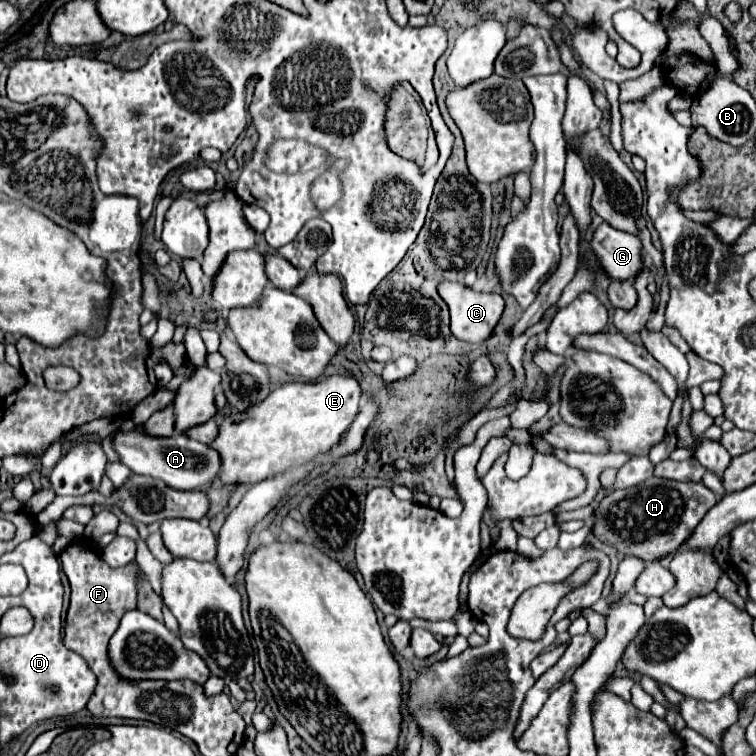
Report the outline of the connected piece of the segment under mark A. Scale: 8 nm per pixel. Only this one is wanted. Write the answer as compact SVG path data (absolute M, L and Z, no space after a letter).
M133 431L125 435L119 433L115 437L115 451L119 453L121 463L125 463L133 473L159 479L167 487L177 489L177 491L201 491L203 487L217 481L219 471L221 471L219 453L205 443L189 439L187 435L155 439L155 437L145 435L143 431Z

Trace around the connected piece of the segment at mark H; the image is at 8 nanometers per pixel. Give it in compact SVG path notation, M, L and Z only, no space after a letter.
M651 477L631 489L613 491L599 505L595 505L593 535L619 549L623 555L635 555L643 561L659 561L679 551L715 503L716 495L703 483L681 483Z

